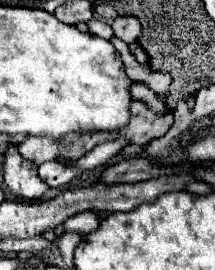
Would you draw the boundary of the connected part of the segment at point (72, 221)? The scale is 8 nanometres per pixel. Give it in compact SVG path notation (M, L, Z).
M81 212L77 216L71 216L65 222L67 230L79 232L79 234L89 234L89 232L97 230L97 226L99 226L99 216L95 212Z

